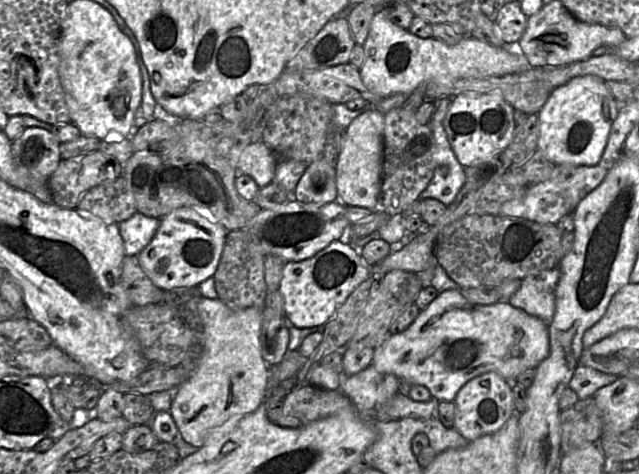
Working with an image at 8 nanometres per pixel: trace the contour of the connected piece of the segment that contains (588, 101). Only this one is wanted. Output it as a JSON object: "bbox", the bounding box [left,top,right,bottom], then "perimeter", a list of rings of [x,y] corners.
{"bbox":[537,75,619,165],"perimeter":[[[595,75],[575,77],[555,88],[539,111],[537,150],[556,165],[595,165],[606,147],[619,104],[606,83]]]}

